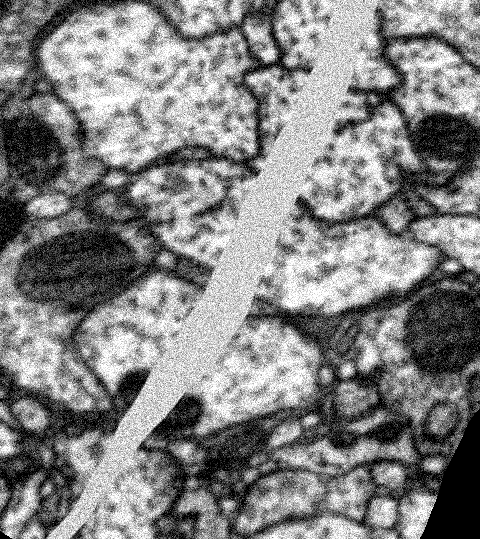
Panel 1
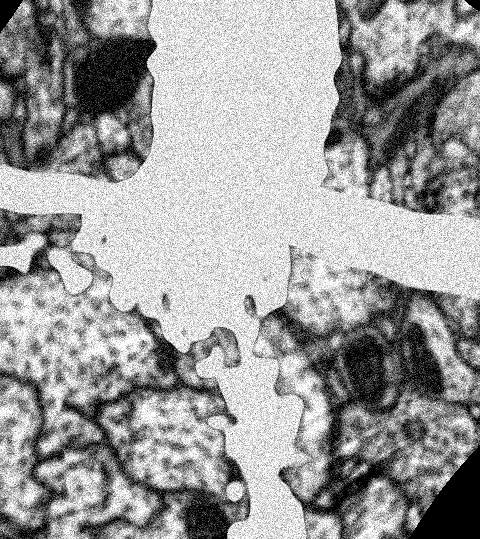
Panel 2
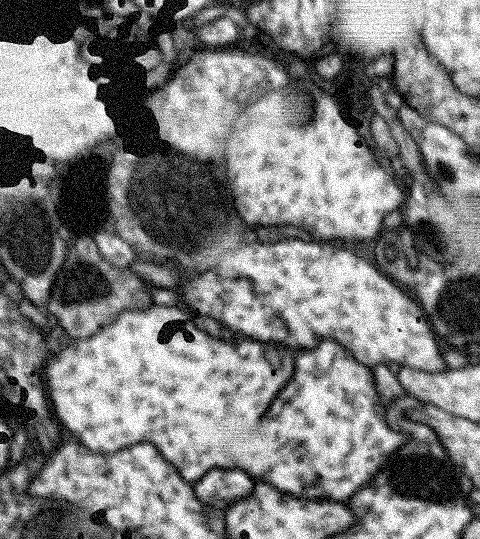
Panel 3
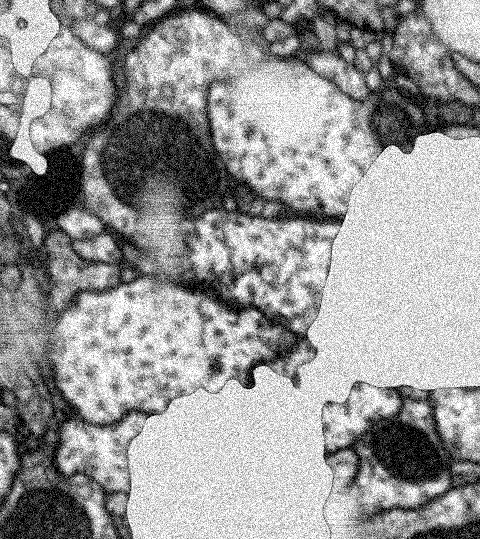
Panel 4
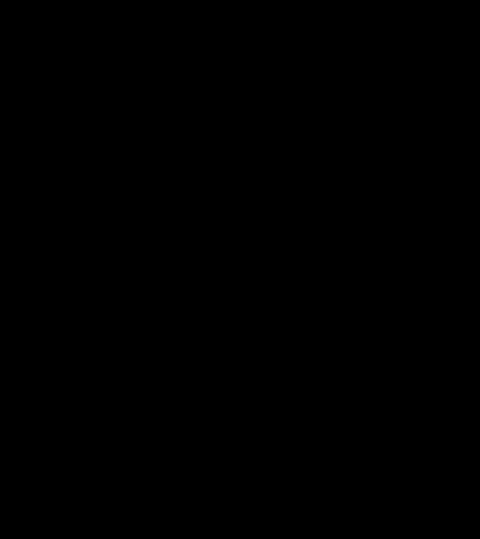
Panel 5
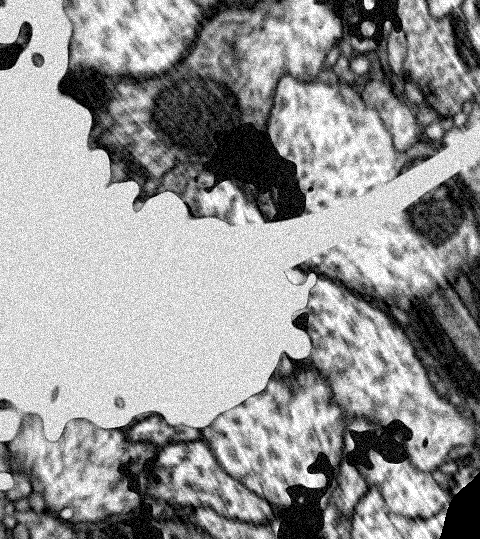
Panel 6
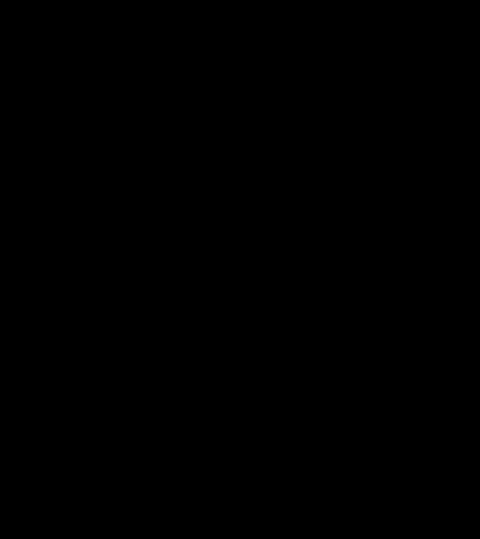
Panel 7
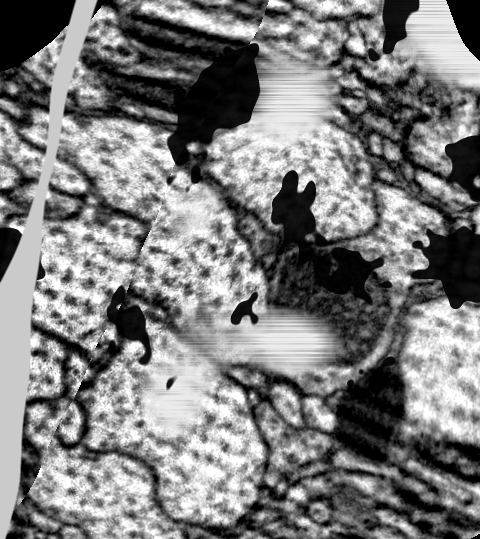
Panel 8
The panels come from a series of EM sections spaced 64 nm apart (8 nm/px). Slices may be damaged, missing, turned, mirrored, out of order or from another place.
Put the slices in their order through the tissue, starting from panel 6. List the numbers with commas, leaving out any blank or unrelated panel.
6, 4, 8, 2, 3, 1

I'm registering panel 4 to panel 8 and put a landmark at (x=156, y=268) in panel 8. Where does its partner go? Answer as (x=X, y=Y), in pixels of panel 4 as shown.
(x=298, y=302)

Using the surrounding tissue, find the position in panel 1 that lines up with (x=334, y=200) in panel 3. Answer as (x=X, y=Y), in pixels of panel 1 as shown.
(x=276, y=360)

